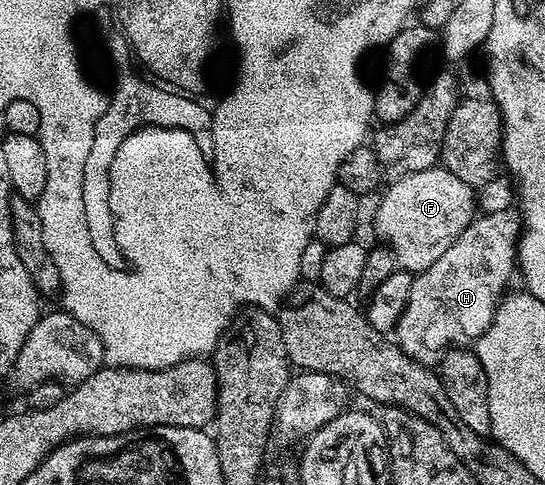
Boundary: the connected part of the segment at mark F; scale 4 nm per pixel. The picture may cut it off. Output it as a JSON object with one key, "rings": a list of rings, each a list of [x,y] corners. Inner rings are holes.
{"rings":[[[438,164],[423,172],[404,174],[384,187],[385,195],[373,214],[373,226],[382,243],[393,253],[398,267],[416,276],[422,274],[465,231],[475,217],[478,199],[474,187],[463,184],[444,165]]]}

